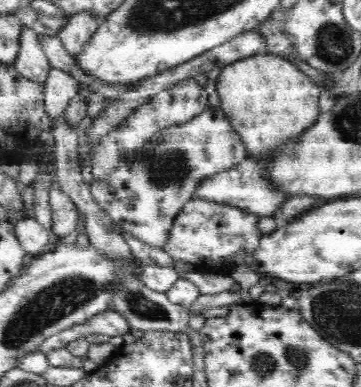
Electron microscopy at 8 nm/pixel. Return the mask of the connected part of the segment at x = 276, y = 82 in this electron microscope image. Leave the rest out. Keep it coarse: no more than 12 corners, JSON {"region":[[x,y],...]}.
{"region":[[292,60],[221,69],[221,111],[257,158],[309,128],[321,90]]}

